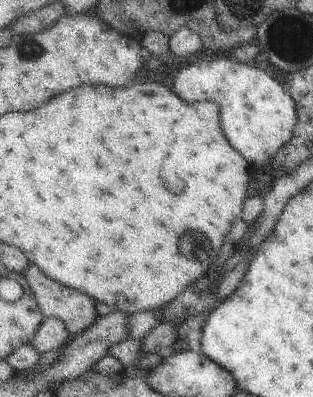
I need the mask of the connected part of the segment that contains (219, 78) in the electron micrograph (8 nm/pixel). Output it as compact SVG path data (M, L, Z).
M210 58L194 63L175 78L174 91L187 102L215 101L221 104L227 140L254 166L272 160L291 140L297 124L297 107L285 86L267 71L228 58Z

